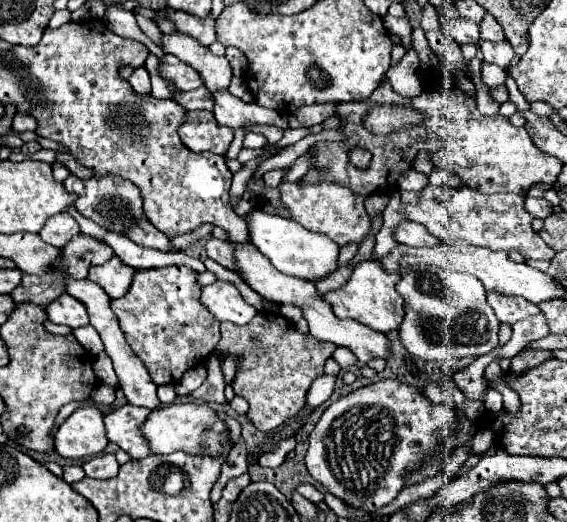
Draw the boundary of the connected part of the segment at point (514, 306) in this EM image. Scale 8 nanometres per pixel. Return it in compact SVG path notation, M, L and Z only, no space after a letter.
M487 291L487 303L495 309L497 319L509 325L539 313L539 307L529 303L527 299L513 299L513 295L497 295L497 291Z

